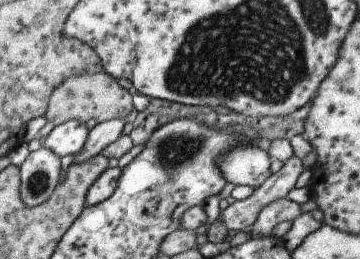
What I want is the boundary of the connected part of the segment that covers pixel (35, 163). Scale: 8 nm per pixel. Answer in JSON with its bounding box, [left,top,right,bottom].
[18,144,59,208]

